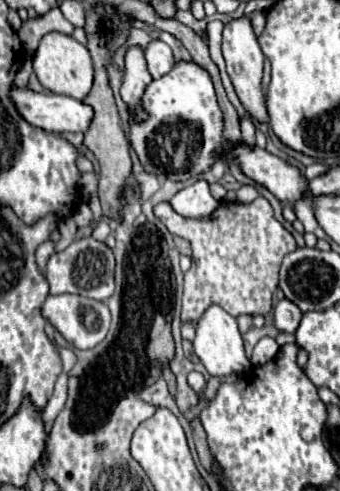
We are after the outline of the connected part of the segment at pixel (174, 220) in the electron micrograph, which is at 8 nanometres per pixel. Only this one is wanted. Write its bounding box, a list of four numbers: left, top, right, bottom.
[153,197,295,323]

